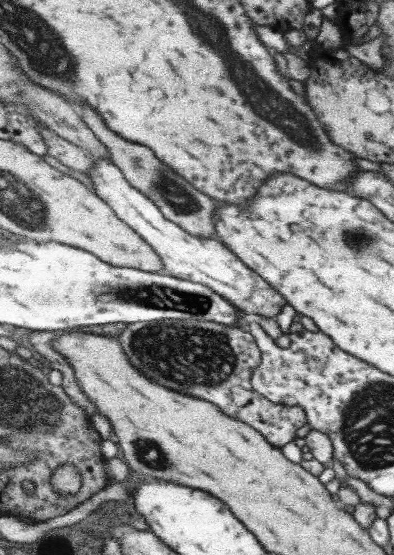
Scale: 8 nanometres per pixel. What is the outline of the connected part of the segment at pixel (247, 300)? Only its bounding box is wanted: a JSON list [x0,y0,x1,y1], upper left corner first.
[89,158,289,317]

